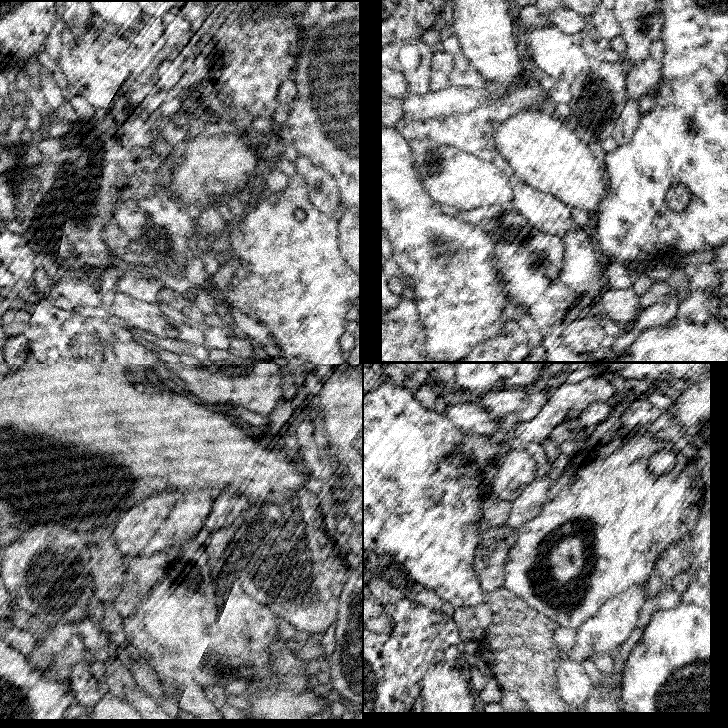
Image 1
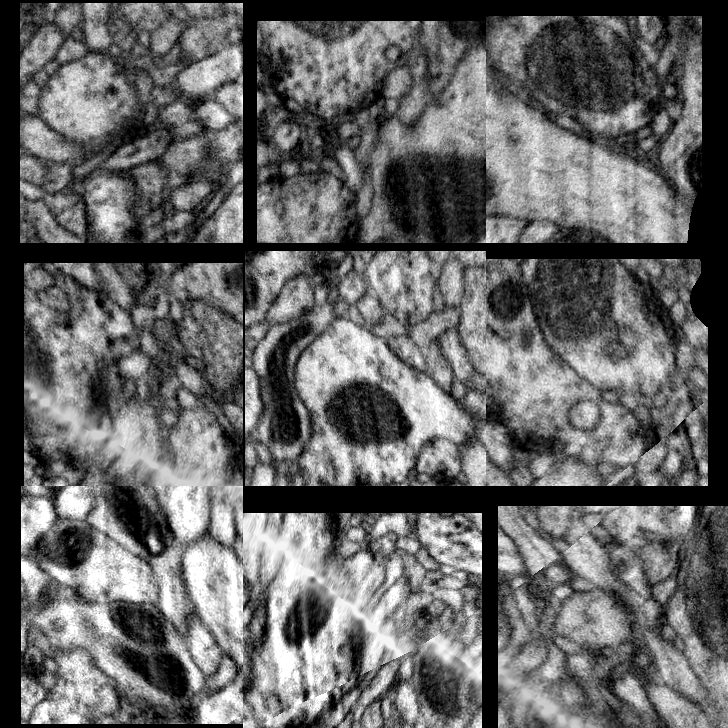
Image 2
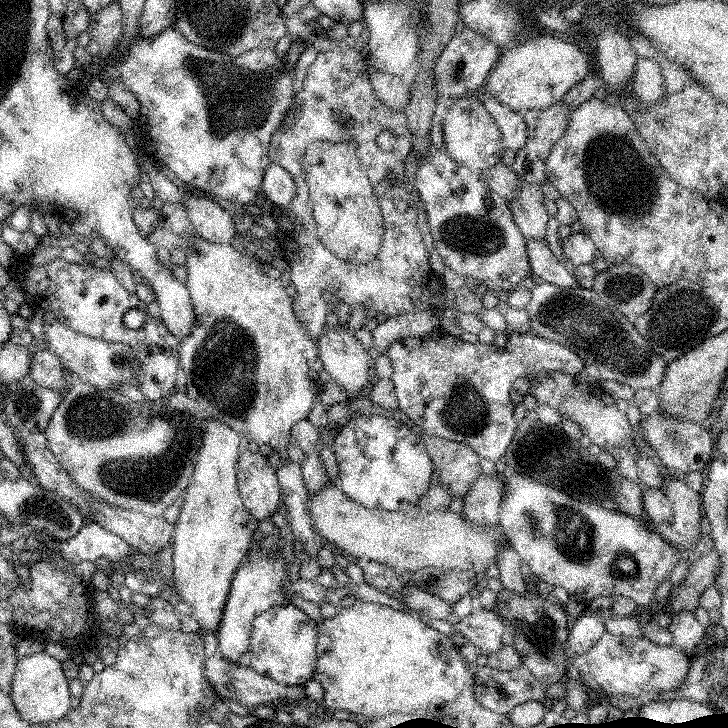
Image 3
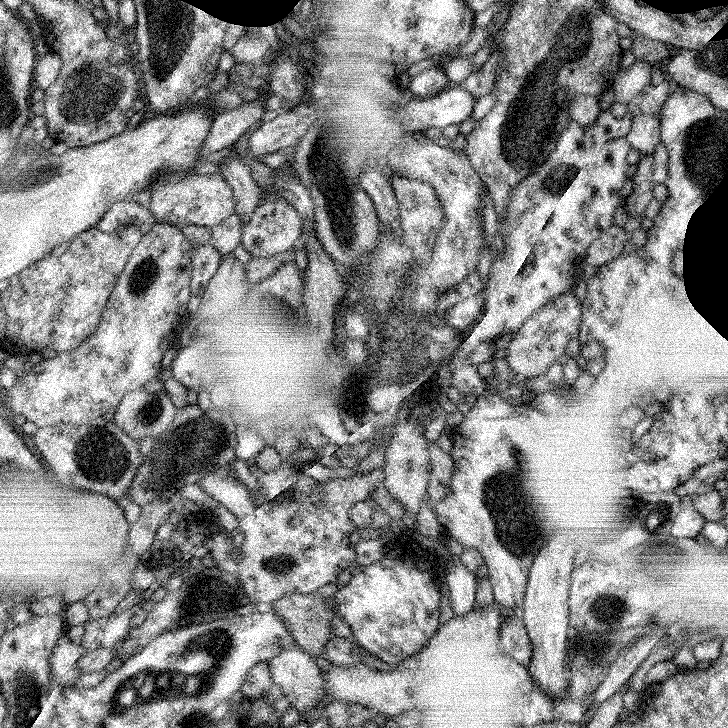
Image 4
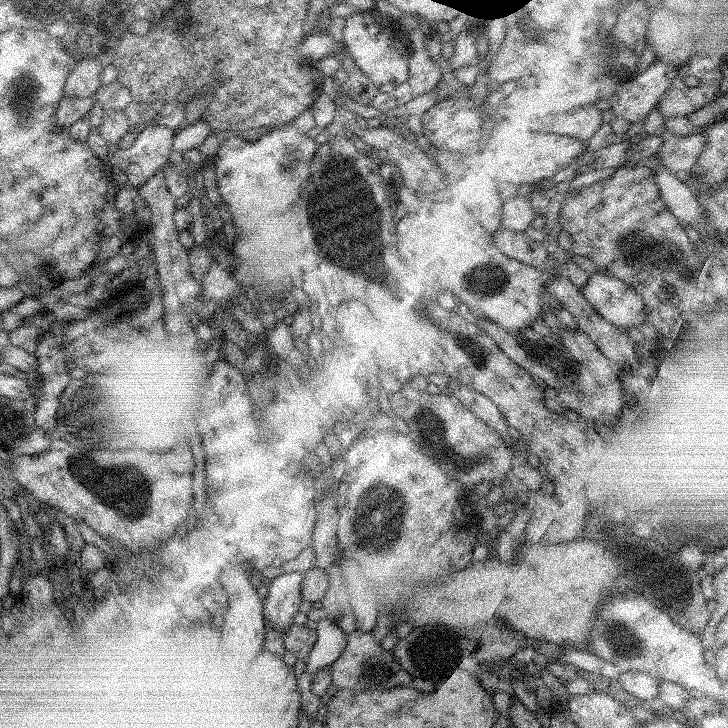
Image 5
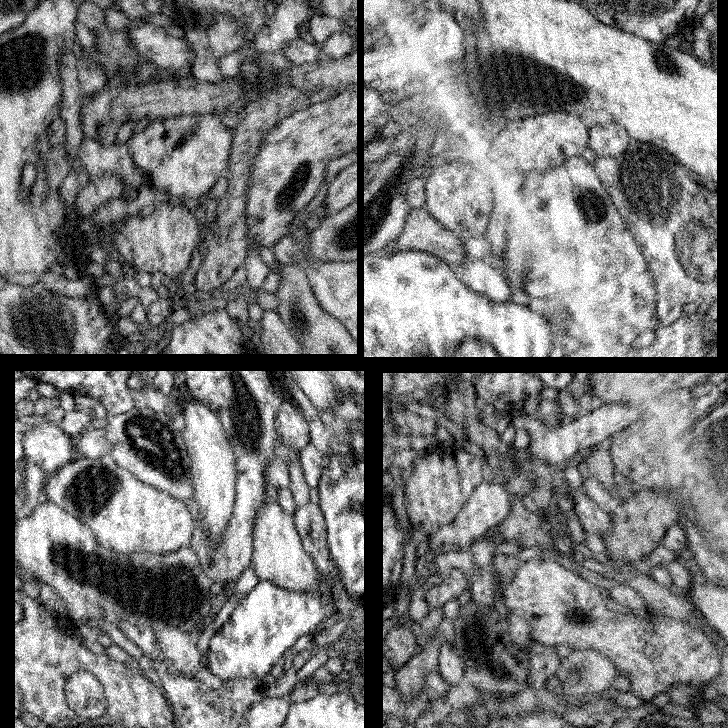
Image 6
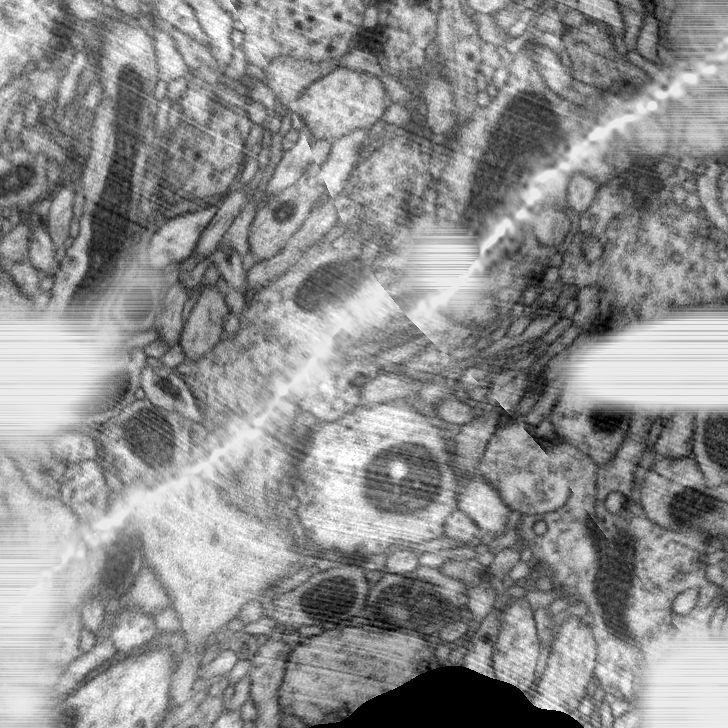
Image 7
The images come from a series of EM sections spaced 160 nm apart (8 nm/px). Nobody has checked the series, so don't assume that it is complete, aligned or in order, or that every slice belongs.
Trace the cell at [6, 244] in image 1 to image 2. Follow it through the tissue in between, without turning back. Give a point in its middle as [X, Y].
[405, 699]

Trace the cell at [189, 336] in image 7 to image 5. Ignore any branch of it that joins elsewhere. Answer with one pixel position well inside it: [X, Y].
[599, 396]

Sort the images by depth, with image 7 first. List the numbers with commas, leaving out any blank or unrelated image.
7, 5, 3, 4, 6, 2, 1

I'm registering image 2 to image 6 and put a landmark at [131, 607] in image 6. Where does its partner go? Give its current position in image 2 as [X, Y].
[102, 652]

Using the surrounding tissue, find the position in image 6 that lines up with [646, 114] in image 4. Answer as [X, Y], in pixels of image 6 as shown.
[92, 30]

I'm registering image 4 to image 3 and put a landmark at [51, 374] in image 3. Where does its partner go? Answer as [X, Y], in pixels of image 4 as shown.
[692, 521]

